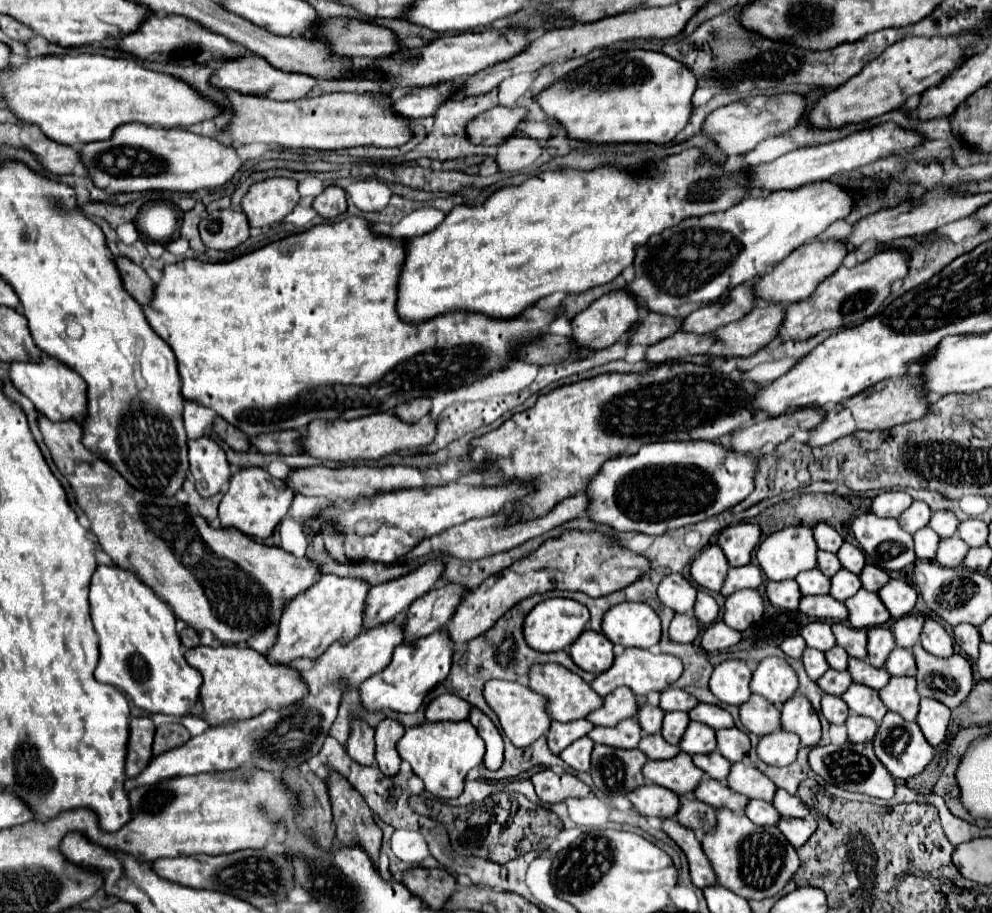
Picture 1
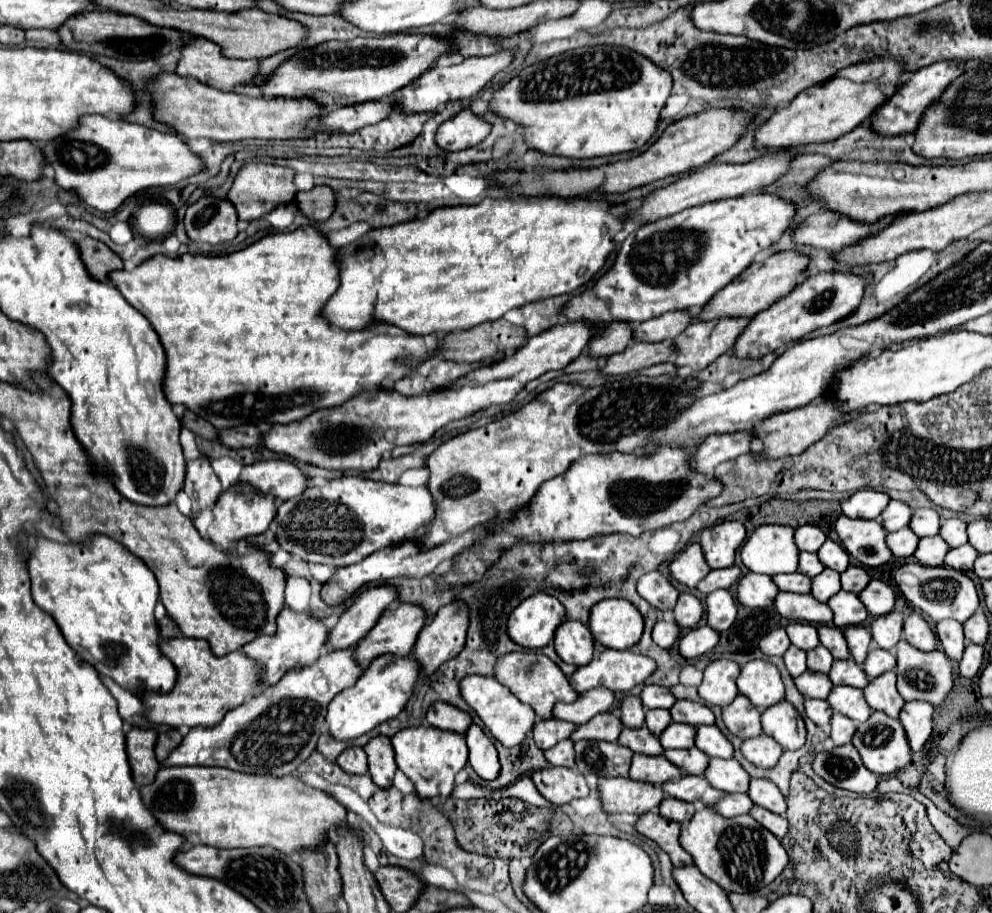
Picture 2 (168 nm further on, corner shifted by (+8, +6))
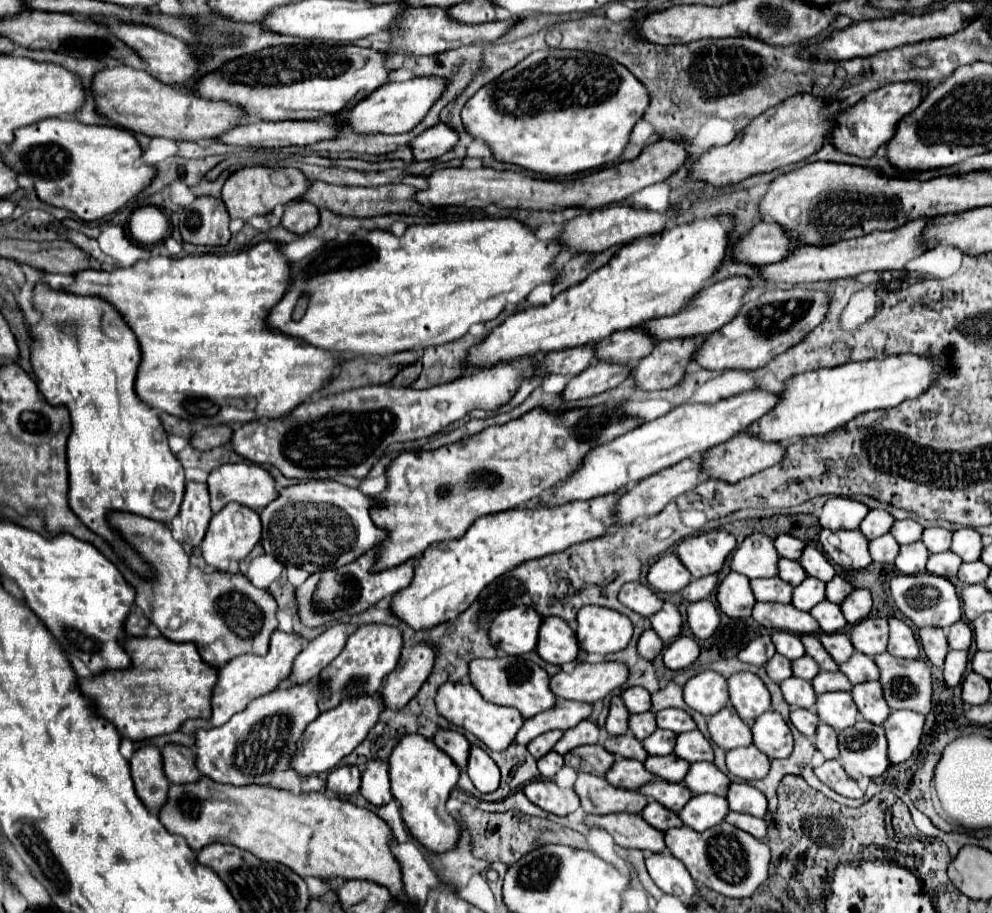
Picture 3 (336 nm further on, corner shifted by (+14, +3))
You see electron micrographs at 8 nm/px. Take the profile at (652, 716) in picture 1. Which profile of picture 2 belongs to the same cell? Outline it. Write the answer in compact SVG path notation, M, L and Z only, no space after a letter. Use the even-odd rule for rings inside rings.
M626 696L622 700L622 722L628 728L642 728L646 718L646 710L642 706L640 696Z

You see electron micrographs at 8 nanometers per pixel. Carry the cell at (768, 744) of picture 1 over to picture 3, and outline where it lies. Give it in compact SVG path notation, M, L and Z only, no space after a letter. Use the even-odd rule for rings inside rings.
M754 745L752 747L740 747L730 753L726 753L726 767L732 775L752 781L752 779L762 779L768 769L770 769L770 759L762 755Z

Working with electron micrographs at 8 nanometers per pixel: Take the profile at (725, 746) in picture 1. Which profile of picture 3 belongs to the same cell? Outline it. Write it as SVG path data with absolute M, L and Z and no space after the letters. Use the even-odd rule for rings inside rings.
M694 729L688 733L682 733L676 737L676 747L674 747L674 755L680 759L686 759L688 763L696 763L696 761L714 761L714 753L710 743L704 739L704 735Z

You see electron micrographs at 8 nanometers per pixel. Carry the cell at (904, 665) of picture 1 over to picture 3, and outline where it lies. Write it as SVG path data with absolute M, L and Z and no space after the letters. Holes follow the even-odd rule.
M854 653L846 663L840 665L840 671L850 679L852 685L878 679L878 667L874 667L874 659L862 653Z

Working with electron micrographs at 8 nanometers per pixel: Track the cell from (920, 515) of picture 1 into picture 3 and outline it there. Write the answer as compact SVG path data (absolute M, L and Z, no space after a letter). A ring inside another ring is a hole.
M872 509L872 511L868 511L868 515L862 519L862 523L860 523L858 529L862 531L862 535L864 535L868 541L872 541L872 539L888 533L888 531L890 531L890 523L894 523L894 517L892 517L890 513L880 511L880 509Z

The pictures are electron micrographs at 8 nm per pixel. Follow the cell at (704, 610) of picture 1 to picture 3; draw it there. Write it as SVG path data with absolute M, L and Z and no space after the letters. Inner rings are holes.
M664 603L662 609L650 617L650 625L656 631L656 635L662 641L672 641L674 637L678 637L680 627L682 627L682 615L678 613L676 605L672 603Z

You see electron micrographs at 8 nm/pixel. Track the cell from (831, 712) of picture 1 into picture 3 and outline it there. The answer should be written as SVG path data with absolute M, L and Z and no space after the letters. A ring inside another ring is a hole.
M792 709L790 711L790 723L804 735L804 737L812 737L816 727L818 727L818 715L810 709Z

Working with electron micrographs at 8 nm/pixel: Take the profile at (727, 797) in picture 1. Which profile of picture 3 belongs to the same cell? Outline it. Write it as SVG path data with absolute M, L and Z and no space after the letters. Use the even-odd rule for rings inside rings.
M652 781L652 783L642 785L638 791L642 795L646 795L648 799L662 803L666 809L670 809L674 813L678 813L692 797L690 791L686 791L686 787L682 783L668 783L668 781Z

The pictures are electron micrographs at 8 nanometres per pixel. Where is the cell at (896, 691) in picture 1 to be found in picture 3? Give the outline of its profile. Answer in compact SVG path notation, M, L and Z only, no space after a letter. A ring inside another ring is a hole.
M870 681L870 683L860 683L852 687L852 699L858 705L860 715L874 723L874 725L882 725L886 721L886 717L890 715L890 707L886 707L886 701L882 699L882 687L878 681Z

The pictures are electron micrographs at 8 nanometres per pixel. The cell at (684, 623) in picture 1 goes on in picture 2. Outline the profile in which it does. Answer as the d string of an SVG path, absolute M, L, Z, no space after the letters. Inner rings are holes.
M660 620L652 630L652 638L660 648L670 648L678 640L678 636L680 636L680 628L676 622Z

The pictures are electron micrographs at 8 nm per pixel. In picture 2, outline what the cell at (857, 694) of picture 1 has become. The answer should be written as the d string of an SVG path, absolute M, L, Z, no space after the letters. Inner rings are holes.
M834 686L828 696L828 702L834 710L856 722L866 722L872 714L872 708L868 706L868 702L864 702L864 692L860 688Z

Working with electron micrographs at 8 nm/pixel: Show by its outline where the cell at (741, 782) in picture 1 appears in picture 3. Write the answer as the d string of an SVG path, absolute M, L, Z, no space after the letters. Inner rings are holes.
M692 763L682 783L694 795L714 793L714 795L720 795L720 797L726 795L726 787L730 785L728 777L714 763Z

